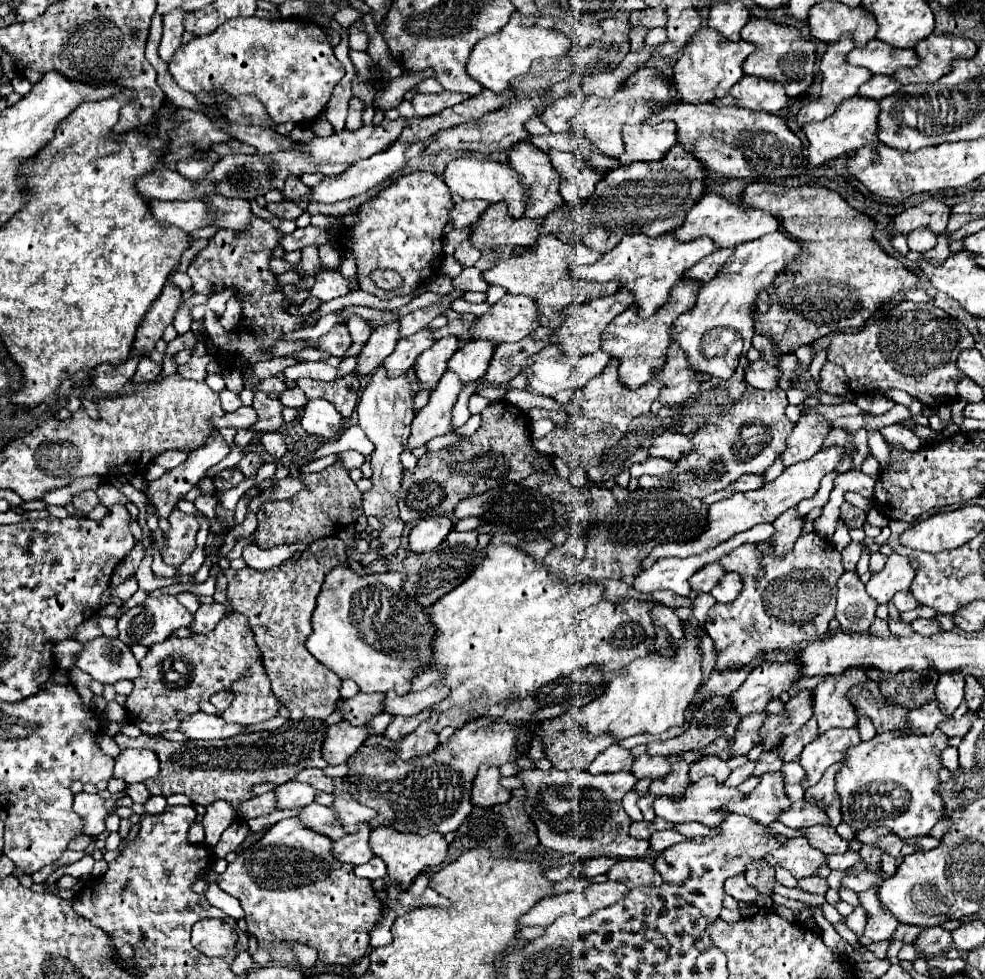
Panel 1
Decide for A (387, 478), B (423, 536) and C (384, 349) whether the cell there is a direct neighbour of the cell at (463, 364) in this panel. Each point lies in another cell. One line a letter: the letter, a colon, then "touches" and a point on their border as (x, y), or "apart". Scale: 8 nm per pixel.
A: apart
B: apart
C: apart

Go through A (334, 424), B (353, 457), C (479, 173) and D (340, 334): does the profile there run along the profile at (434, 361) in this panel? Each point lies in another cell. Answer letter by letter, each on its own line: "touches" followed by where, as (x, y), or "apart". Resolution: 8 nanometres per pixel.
A: apart
B: apart
C: apart
D: apart

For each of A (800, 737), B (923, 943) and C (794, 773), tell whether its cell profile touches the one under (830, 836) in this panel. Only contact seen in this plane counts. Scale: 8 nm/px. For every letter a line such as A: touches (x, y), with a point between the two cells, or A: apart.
A: apart
B: apart
C: apart

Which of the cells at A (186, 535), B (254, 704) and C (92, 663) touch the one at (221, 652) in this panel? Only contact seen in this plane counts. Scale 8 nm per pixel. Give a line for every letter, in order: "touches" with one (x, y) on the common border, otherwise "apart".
A: apart
B: touches (244, 673)
C: touches (139, 669)

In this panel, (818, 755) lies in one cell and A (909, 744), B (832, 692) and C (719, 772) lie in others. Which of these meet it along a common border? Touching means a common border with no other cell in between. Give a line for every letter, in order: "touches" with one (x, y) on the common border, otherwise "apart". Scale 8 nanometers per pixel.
A: touches (848, 749)
B: touches (837, 727)
C: apart

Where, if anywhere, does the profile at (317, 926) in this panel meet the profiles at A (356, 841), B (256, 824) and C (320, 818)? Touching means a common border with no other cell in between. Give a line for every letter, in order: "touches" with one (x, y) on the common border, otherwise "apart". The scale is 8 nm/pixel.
A: touches (338, 859)
B: touches (282, 819)
C: touches (313, 830)

